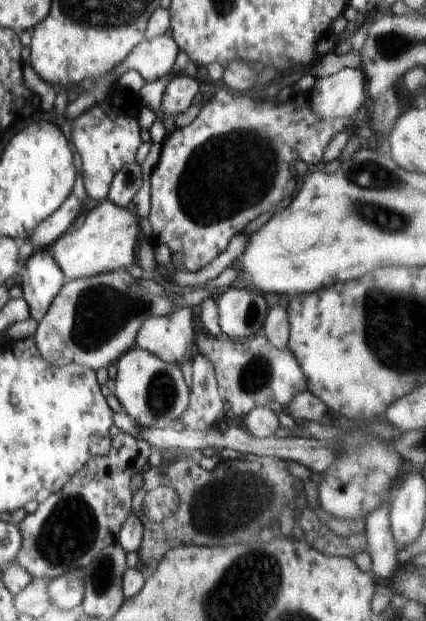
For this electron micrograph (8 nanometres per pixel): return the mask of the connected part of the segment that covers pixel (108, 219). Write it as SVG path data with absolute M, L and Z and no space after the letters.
M110 199L94 207L86 214L82 228L66 231L50 246L53 257L64 273L64 280L89 277L95 274L130 268L137 263L137 248L142 230L137 225L138 216L127 207L118 206Z

